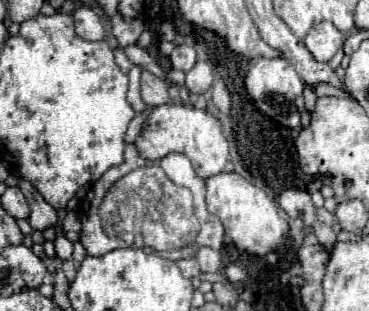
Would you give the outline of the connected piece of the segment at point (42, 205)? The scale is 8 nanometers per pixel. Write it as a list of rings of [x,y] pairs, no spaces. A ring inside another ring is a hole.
[[[19,180],[19,188],[25,194],[25,198],[29,200],[31,206],[31,216],[29,216],[29,224],[33,230],[45,230],[49,226],[55,226],[57,222],[57,212],[53,206],[49,206],[41,194],[33,188],[33,184],[29,184],[27,180]]]

